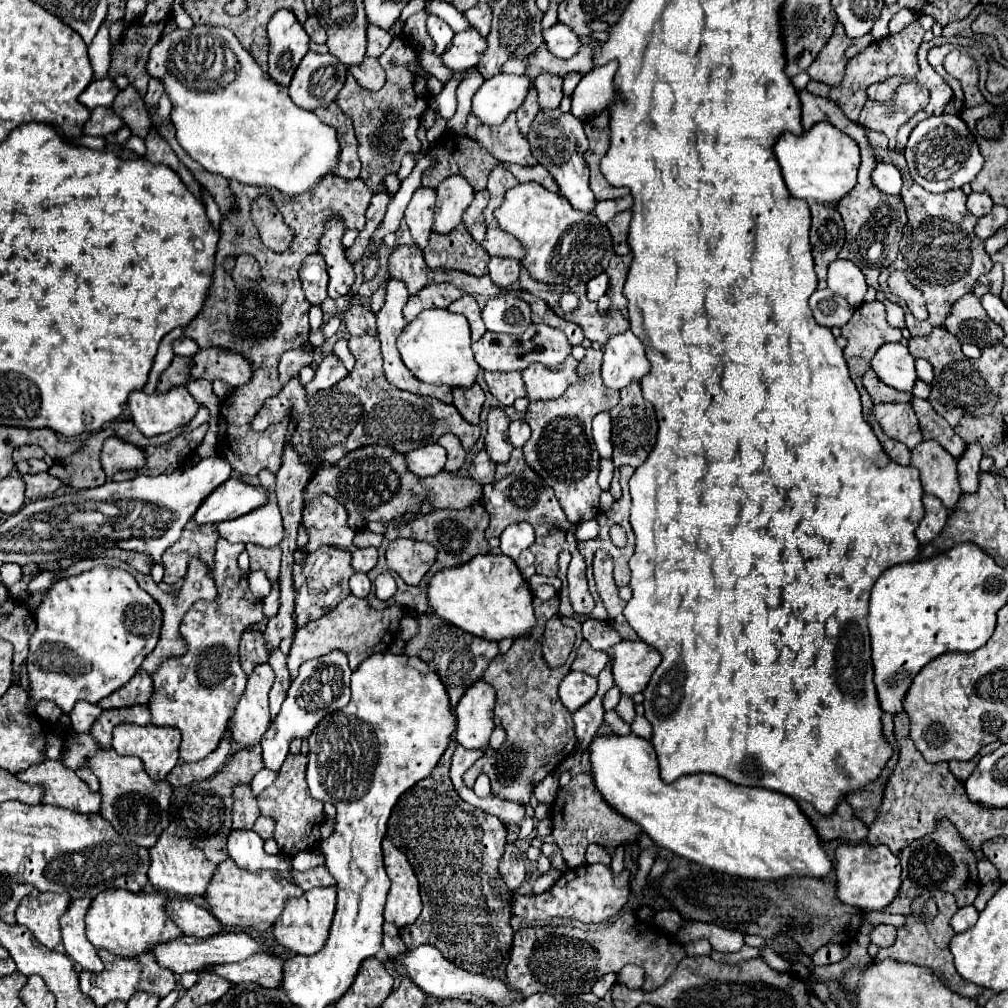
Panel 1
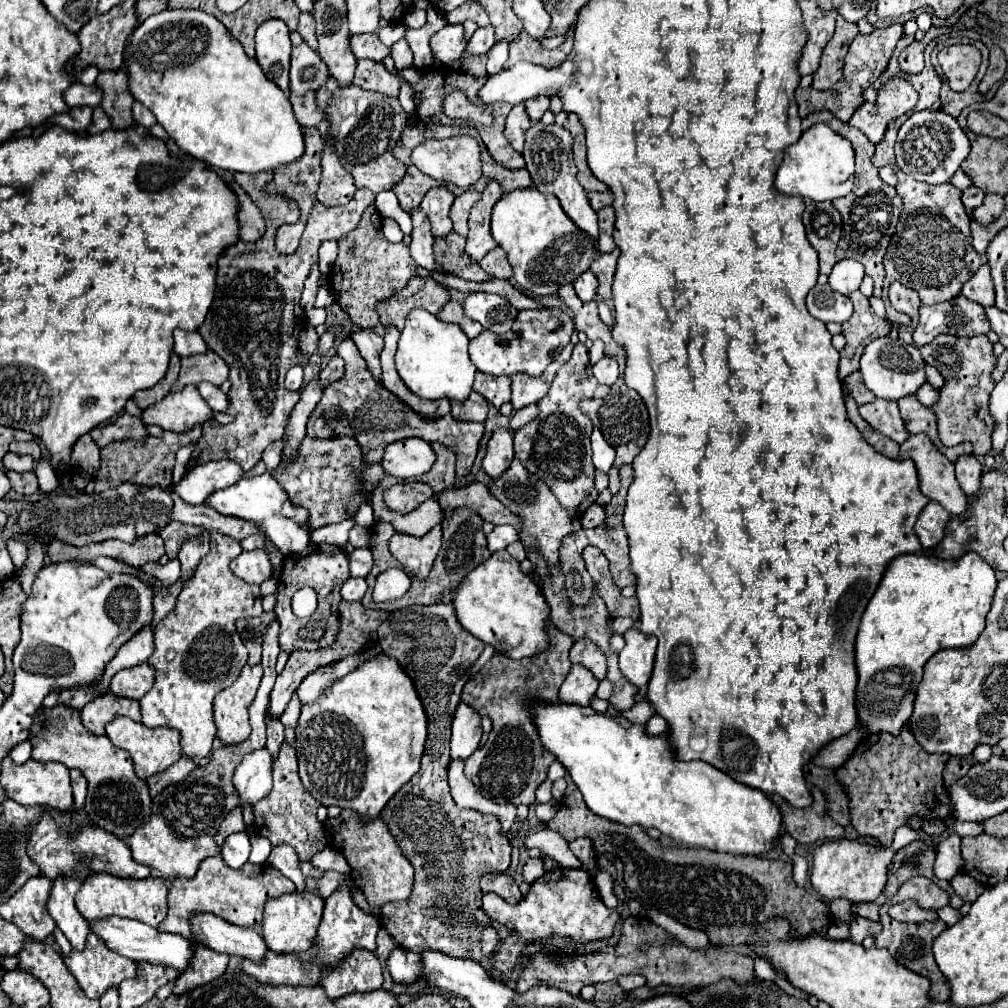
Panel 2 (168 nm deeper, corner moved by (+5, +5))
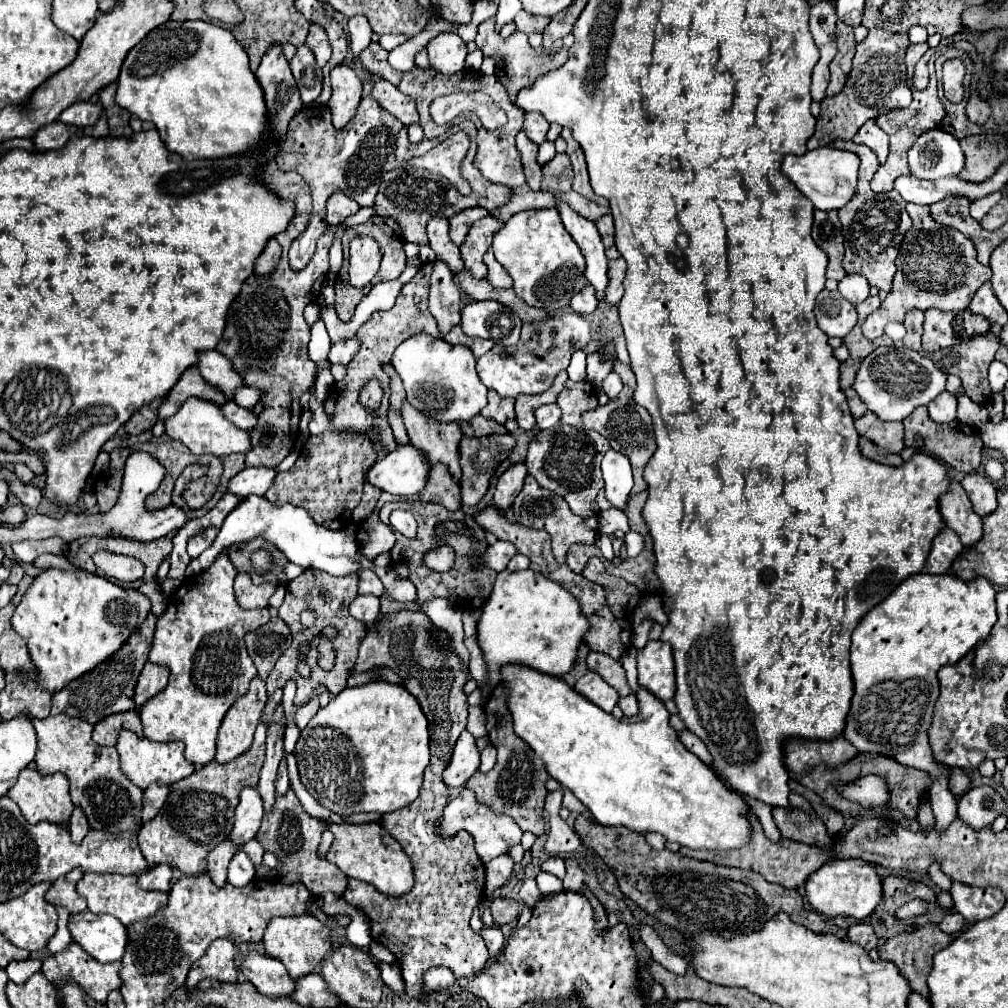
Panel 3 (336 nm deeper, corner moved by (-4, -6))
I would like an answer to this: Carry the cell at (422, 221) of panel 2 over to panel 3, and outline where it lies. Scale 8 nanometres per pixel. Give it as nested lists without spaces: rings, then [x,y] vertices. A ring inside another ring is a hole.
[[[435,261],[435,267],[433,267],[429,311],[437,321],[439,337],[445,337],[461,321],[459,287],[455,285],[453,275],[443,261]]]

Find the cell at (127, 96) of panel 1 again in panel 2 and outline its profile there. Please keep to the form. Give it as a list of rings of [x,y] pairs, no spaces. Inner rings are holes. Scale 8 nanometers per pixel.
[[[122,70],[100,72],[100,76],[96,78],[96,84],[104,90],[102,108],[108,114],[108,118],[112,120],[112,126],[116,130],[132,128],[136,124],[134,116],[132,116],[134,96],[128,90],[126,72],[122,72]]]

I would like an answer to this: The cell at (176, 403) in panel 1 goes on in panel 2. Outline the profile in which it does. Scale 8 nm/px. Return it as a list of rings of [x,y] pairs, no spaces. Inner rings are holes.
[[[188,384],[180,392],[170,392],[164,400],[142,412],[142,422],[146,426],[158,424],[172,432],[186,432],[194,424],[204,424],[208,418],[212,418],[212,410],[204,404],[194,384]]]

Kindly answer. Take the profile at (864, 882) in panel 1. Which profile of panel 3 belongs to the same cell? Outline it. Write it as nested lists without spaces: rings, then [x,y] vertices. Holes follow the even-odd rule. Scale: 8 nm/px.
[[[835,859],[805,879],[805,897],[809,905],[825,917],[847,915],[863,921],[881,903],[881,879],[875,867],[863,859]]]

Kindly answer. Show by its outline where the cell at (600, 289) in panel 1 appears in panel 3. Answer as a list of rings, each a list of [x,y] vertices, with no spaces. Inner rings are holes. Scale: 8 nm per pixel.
[[[591,285],[589,287],[583,287],[583,291],[579,291],[573,299],[571,299],[571,303],[569,303],[569,307],[575,311],[575,313],[579,313],[579,315],[589,315],[589,313],[593,313],[595,309],[597,309],[597,297],[595,297],[595,291],[591,289]]]

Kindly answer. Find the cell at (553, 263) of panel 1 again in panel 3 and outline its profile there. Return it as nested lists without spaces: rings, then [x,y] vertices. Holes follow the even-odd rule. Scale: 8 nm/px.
[[[557,209],[515,213],[493,237],[493,251],[495,259],[513,279],[513,291],[531,307],[547,311],[563,309],[569,305],[571,297],[587,285],[583,277],[585,259],[577,243],[565,231]]]

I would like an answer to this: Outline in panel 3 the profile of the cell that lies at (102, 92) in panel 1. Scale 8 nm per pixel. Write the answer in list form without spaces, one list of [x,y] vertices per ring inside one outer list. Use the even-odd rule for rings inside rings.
[[[83,101],[83,103],[75,103],[67,111],[63,111],[63,115],[59,115],[59,121],[67,123],[67,125],[75,125],[75,127],[87,127],[91,123],[95,125],[95,121],[101,113],[103,113],[101,105],[93,105],[89,101]]]

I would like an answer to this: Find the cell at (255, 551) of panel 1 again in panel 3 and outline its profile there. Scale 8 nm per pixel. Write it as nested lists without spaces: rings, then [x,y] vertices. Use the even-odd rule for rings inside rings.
[[[237,573],[235,577],[235,599],[243,609],[263,609],[269,607],[269,597],[275,593],[271,583],[253,585],[247,573]]]

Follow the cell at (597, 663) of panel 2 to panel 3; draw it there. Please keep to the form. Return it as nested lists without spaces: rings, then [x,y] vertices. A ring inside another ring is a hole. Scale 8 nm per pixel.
[[[589,653],[587,655],[587,667],[595,673],[599,673],[611,687],[615,687],[615,691],[621,695],[621,697],[627,697],[631,695],[631,687],[627,685],[627,679],[625,679],[625,671],[621,667],[619,661],[611,659],[609,655],[605,653]]]

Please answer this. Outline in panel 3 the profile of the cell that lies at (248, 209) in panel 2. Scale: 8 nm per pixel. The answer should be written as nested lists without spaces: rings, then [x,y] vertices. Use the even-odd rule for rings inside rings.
[[[271,239],[265,247],[265,251],[259,255],[257,263],[255,263],[255,273],[257,275],[265,275],[265,273],[271,273],[277,263],[279,263],[279,255],[281,255],[281,247],[277,243],[277,239]]]

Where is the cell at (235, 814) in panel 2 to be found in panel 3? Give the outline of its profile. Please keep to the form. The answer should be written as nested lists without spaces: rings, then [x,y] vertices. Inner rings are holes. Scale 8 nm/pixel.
[[[225,841],[207,855],[207,875],[211,877],[211,881],[217,887],[225,887],[225,883],[227,883],[225,881],[227,879],[227,865],[229,865],[229,861],[235,853],[237,853],[237,847],[231,841]]]

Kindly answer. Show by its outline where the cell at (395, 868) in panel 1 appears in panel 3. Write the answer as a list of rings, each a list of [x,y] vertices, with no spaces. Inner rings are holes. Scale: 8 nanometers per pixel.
[[[327,823],[327,829],[335,835],[335,843],[331,845],[327,859],[333,861],[347,877],[367,881],[377,887],[383,895],[399,897],[407,893],[413,883],[413,867],[401,845],[391,839],[391,835],[379,823],[365,823],[365,825],[351,825],[351,823]]]

